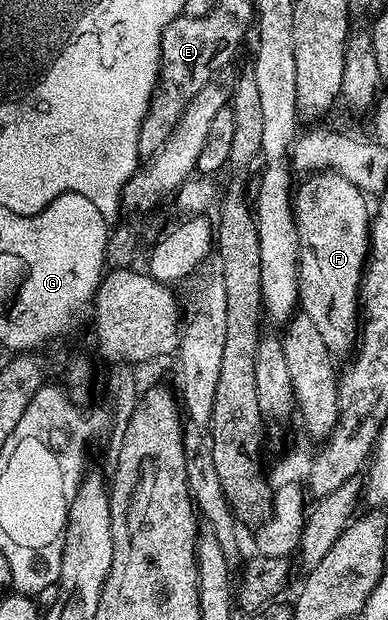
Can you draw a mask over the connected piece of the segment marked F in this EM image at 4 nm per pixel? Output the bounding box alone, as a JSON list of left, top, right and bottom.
[294,171,370,357]

